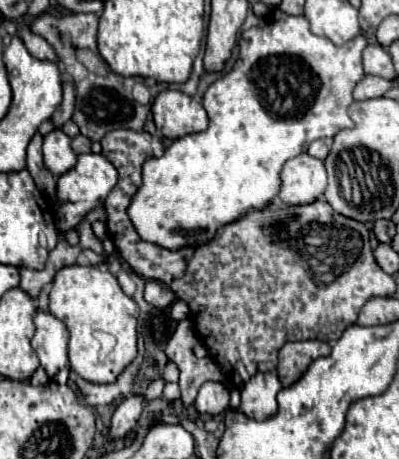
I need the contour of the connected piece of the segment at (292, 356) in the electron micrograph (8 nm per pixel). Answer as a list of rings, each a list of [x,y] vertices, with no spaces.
[[[319,339],[285,343],[279,349],[279,363],[277,363],[277,375],[283,387],[295,383],[305,373],[311,361],[315,361],[317,357],[329,355],[329,353],[331,353],[329,343],[319,341]]]

